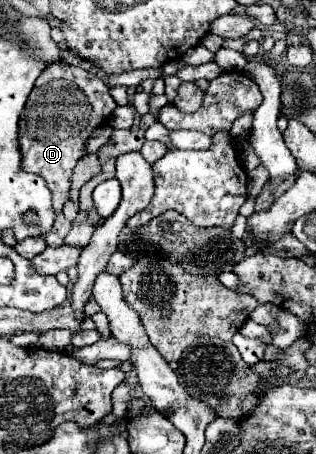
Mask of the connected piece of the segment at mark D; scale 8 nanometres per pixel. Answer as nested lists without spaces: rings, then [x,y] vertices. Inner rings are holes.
[[[64,60],[52,62],[36,80],[34,90],[28,96],[26,108],[20,120],[20,152],[22,166],[28,172],[40,174],[54,200],[54,208],[58,212],[58,220],[54,228],[42,236],[48,246],[62,246],[66,234],[70,232],[72,222],[62,214],[62,206],[68,200],[70,178],[76,162],[86,154],[86,140],[100,126],[106,124],[116,108],[114,98],[110,96],[110,88],[96,74],[68,64]]]

